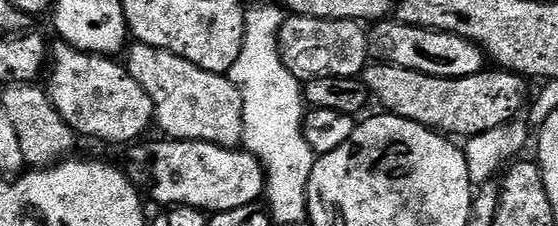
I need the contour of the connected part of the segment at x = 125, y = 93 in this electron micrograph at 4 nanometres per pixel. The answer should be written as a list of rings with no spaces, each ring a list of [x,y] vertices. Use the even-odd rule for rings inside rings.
[[[57,40],[50,49],[46,92],[61,119],[79,136],[94,137],[106,143],[137,142],[155,120],[153,101],[129,75],[119,60],[99,53],[81,53],[65,41]]]

